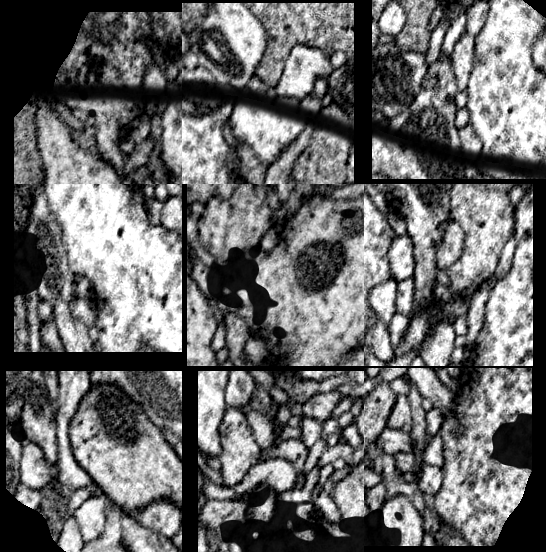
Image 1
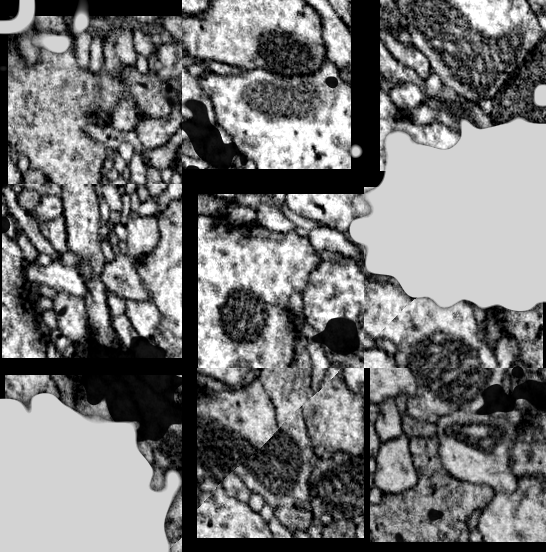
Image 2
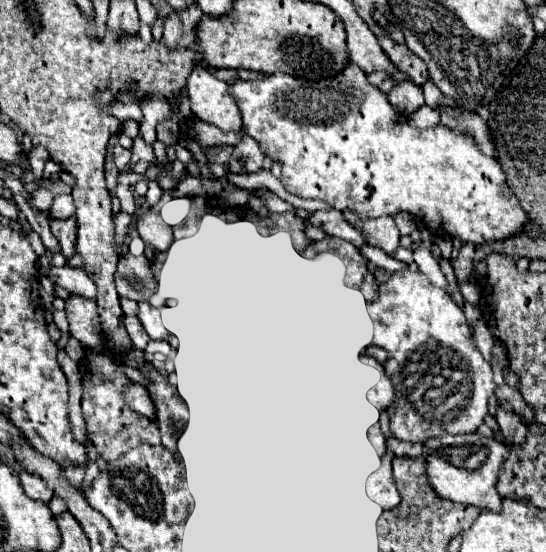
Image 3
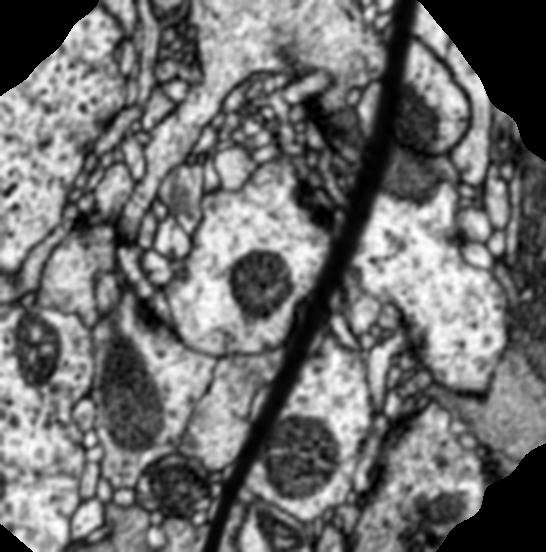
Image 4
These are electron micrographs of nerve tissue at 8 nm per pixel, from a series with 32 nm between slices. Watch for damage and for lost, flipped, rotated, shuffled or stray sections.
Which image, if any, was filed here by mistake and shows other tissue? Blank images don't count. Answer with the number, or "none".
none

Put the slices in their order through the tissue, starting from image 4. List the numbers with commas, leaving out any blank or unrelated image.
4, 3, 2, 1

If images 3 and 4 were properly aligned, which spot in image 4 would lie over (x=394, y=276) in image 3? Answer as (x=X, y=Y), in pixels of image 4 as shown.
(x=340, y=349)

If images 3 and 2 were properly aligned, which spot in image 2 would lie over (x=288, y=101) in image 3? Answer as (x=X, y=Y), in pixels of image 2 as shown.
(x=263, y=95)

